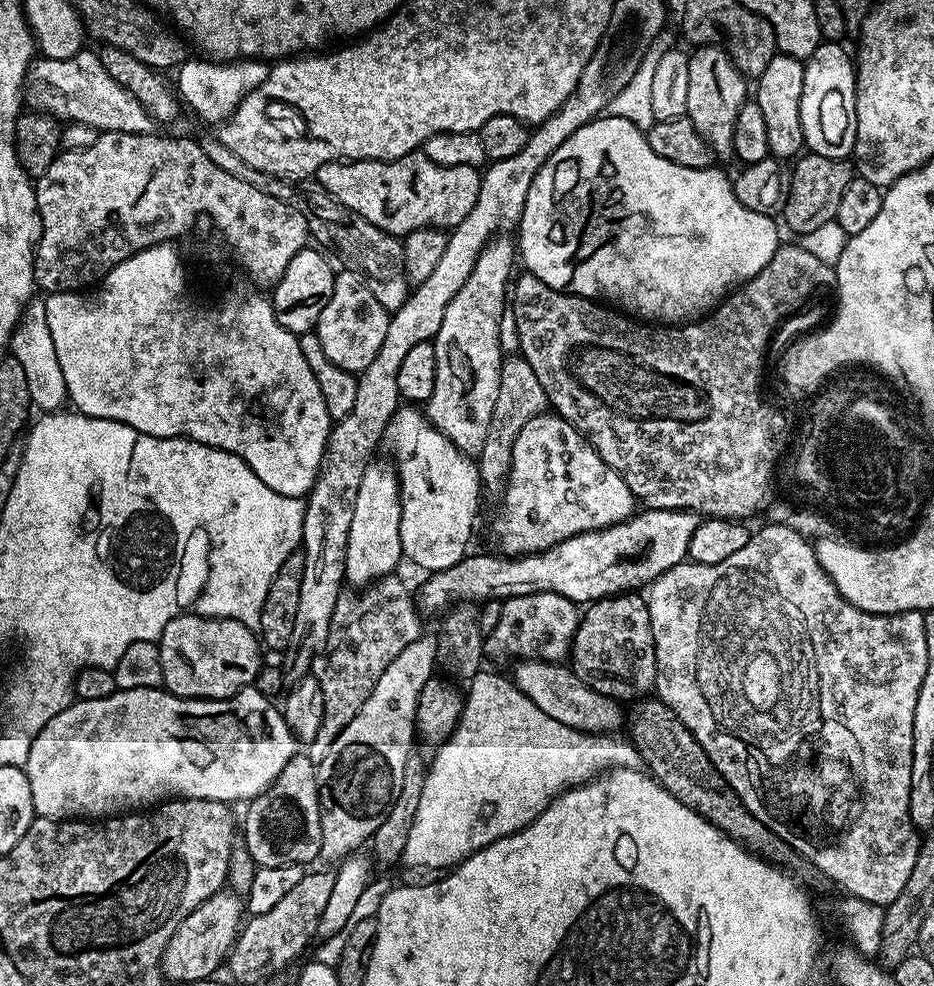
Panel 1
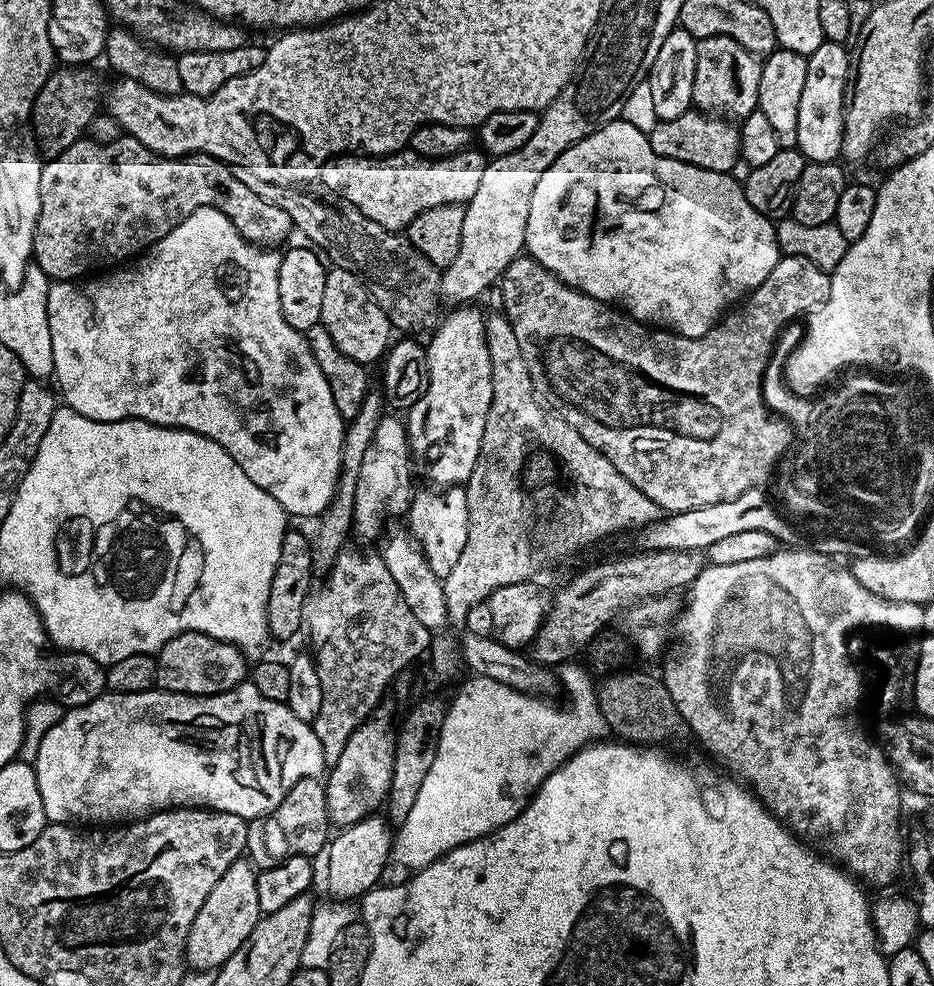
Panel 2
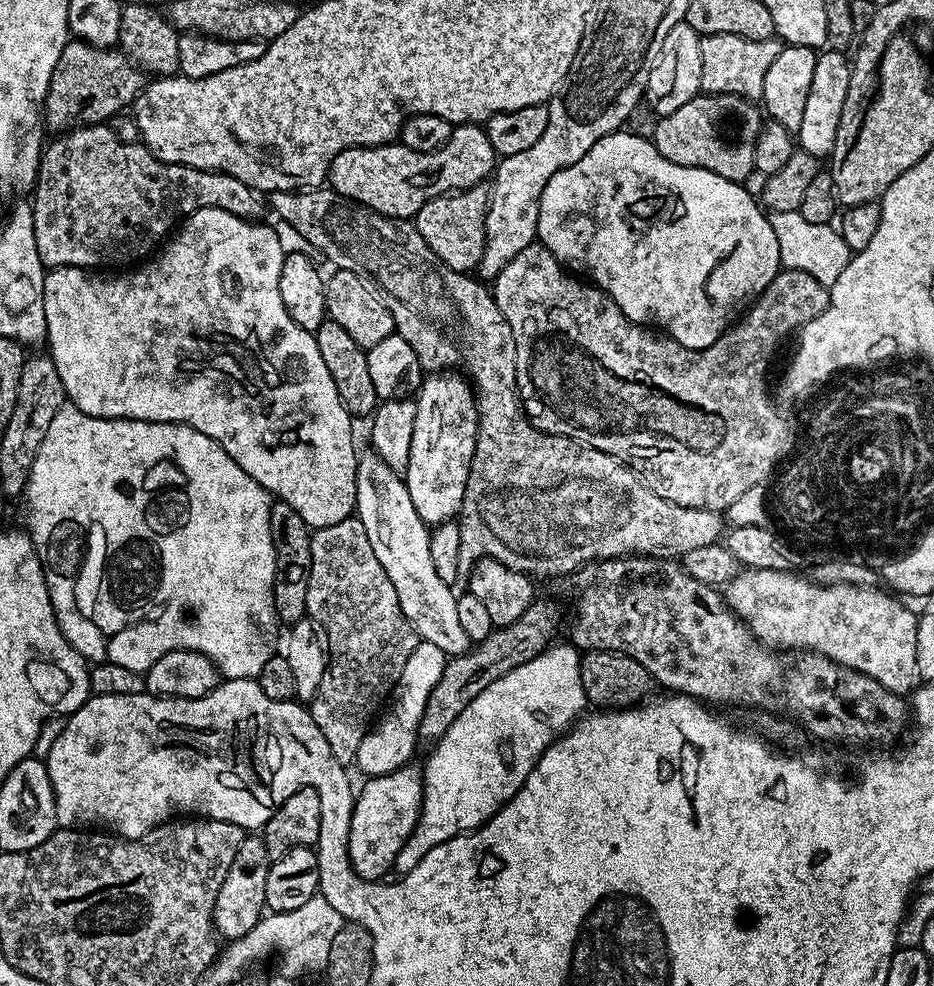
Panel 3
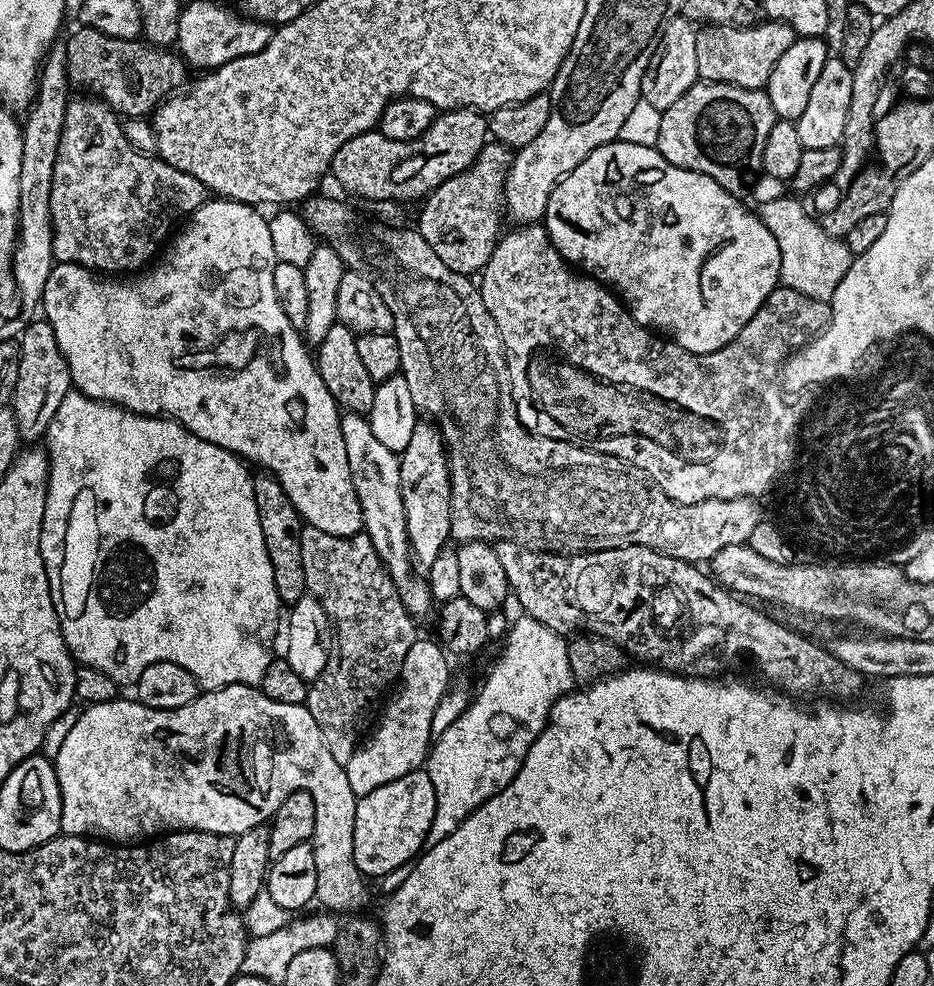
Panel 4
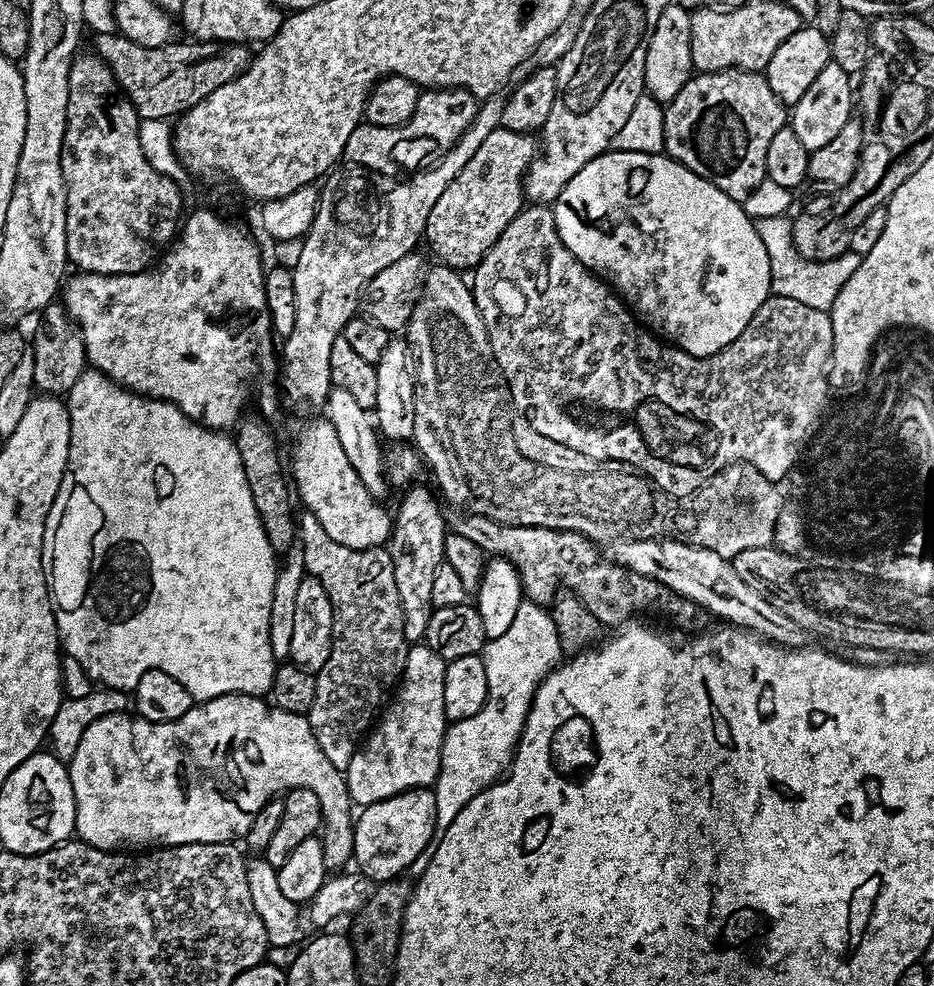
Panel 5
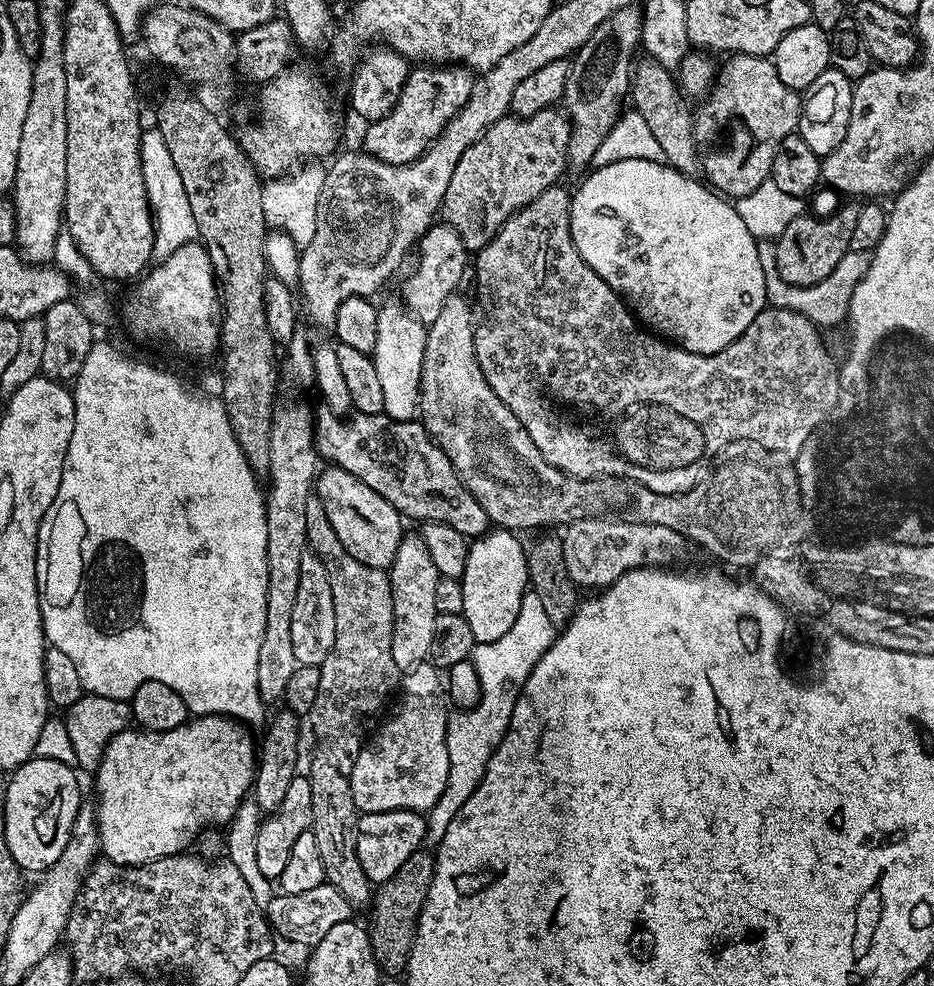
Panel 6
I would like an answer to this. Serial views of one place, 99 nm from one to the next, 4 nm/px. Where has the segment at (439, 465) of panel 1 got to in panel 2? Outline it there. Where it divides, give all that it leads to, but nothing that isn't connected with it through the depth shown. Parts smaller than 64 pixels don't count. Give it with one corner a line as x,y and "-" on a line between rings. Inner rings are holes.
428,486
425,492
417,491
413,495
412,506
406,513
407,520
407,531
420,545
420,551
423,552
430,570
434,570
434,574
441,578
450,574
450,570
454,570
455,564
458,563
468,537
468,506
464,488
448,486
437,490

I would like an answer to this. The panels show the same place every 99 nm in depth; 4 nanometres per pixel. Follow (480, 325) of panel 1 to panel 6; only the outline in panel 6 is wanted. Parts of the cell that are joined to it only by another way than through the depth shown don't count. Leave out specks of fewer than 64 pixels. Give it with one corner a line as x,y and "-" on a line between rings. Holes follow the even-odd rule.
406,534
400,539
398,554
390,569
392,581
392,605
394,606
394,630
390,651
401,673
408,673
419,663
428,660
430,641
434,639
434,622
438,615
434,606
434,594
441,574
426,550
423,535

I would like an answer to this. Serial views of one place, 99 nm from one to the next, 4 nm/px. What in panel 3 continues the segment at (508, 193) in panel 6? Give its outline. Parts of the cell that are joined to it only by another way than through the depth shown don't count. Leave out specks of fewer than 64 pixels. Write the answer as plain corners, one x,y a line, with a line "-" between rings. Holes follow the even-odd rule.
487,183
476,184
462,192
449,192
446,196
436,196
414,217
414,227
418,234
438,254
438,258
450,270
471,273
477,267
484,253
486,238
486,214
488,213
488,198
490,188

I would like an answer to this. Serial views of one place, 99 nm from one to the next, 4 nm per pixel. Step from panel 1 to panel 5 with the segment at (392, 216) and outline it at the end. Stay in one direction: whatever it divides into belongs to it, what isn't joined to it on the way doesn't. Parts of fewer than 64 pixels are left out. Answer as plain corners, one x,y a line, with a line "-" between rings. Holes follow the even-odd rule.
433,88
421,91
414,114
400,127
387,128
361,122
354,134
346,138
343,159
357,164
352,165
357,169
369,168
380,176
399,177
401,174
430,168
459,142
461,134
474,122
477,107
477,97
464,88

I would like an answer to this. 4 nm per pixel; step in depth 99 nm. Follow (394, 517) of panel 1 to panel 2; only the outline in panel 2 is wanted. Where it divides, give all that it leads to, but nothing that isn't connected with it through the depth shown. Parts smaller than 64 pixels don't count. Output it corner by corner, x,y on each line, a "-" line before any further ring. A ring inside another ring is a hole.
391,414
381,416
378,430
374,430
374,438
370,438
366,458
362,458
362,470
358,474
358,486
354,494
352,523
355,531
360,531
368,540
374,539
383,530
387,516
403,517
412,506
414,487
412,460
408,452
410,441
405,421

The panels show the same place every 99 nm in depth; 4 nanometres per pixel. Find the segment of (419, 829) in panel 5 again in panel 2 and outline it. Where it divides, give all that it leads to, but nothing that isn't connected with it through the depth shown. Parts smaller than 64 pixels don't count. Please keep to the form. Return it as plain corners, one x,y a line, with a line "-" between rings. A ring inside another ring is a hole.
373,814
364,820
341,827
331,837
328,856
328,896
340,902
356,902
365,892
381,883
380,875
390,864
393,829
383,815

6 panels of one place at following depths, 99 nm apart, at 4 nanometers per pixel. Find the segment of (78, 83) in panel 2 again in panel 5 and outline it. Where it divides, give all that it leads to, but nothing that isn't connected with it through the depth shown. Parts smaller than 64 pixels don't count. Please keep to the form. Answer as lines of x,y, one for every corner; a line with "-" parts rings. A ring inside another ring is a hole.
117,31
99,33
95,39
96,55
108,63
108,69
116,79
116,87
136,107
136,114
140,120
171,121
173,118
183,116
186,110
198,106
202,98
214,94
218,86
226,86
226,82
238,78
250,63
250,48
246,44
218,44
215,42
179,44
179,42
173,42
162,46
138,46
138,42
130,42
130,38
121,36

